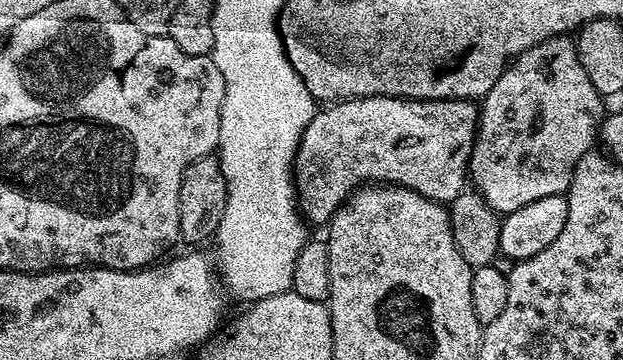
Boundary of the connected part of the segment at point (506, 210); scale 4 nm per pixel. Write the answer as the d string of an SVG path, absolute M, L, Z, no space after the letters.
M574 38L546 39L516 55L501 77L497 77L497 85L483 96L479 107L479 127L475 130L469 164L469 179L473 187L475 183L478 196L492 211L504 216L521 209L521 205L529 205L529 201L564 194L577 161L596 146L605 118L603 103L604 96L593 89L585 69L581 69Z

